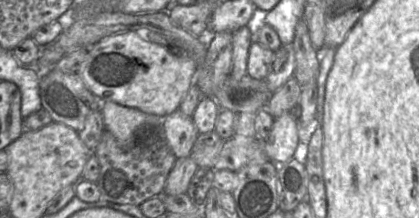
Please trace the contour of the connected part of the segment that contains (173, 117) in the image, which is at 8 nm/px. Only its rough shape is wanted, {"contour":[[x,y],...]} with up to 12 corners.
{"contour":[[180,109],[162,119],[176,158],[190,156],[199,134]]}

